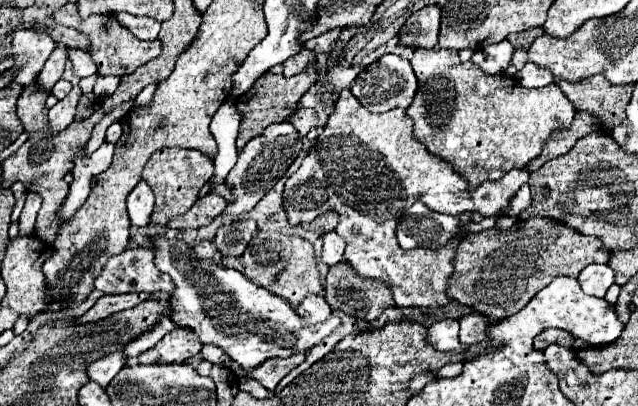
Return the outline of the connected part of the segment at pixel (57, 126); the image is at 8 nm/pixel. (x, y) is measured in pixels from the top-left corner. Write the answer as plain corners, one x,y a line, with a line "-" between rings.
74,86
64,100
60,100
54,108
48,110
48,124
52,132
62,132
74,120
74,110
76,110
80,96
82,96
80,86

